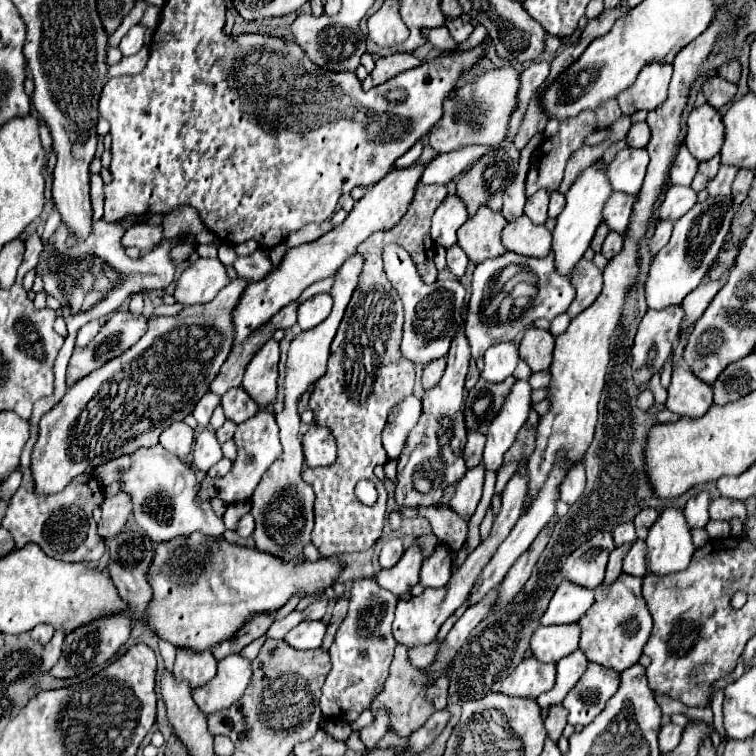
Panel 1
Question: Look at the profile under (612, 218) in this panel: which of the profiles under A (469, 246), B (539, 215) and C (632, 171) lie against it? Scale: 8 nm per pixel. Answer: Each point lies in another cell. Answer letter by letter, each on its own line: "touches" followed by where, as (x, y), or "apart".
A: apart
B: apart
C: touches (624, 192)

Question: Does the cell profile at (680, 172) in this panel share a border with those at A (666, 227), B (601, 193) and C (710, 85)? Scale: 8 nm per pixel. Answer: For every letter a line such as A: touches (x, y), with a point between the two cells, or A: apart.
A: apart
B: apart
C: apart

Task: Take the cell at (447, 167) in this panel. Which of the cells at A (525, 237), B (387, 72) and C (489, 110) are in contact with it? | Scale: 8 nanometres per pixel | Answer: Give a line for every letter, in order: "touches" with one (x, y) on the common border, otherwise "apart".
A: apart
B: apart
C: touches (468, 146)

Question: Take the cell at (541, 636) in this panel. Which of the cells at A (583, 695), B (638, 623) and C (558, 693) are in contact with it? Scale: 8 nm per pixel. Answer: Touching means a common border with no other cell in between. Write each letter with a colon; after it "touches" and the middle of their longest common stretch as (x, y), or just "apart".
A: apart
B: touches (579, 635)
C: touches (567, 655)

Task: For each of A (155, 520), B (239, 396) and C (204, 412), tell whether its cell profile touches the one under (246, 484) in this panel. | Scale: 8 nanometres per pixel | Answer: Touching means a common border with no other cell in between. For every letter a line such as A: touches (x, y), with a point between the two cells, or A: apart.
A: touches (197, 497)
B: touches (249, 417)
C: apart

